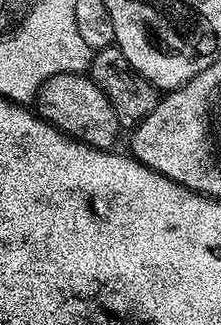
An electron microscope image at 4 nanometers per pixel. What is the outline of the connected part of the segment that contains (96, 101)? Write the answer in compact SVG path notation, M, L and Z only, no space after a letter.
M59 73L43 81L37 91L35 110L63 134L92 147L112 148L117 134L123 131L121 122L115 117L115 109L111 109L111 101L103 97L103 89L99 89L99 85L95 85L85 73Z

